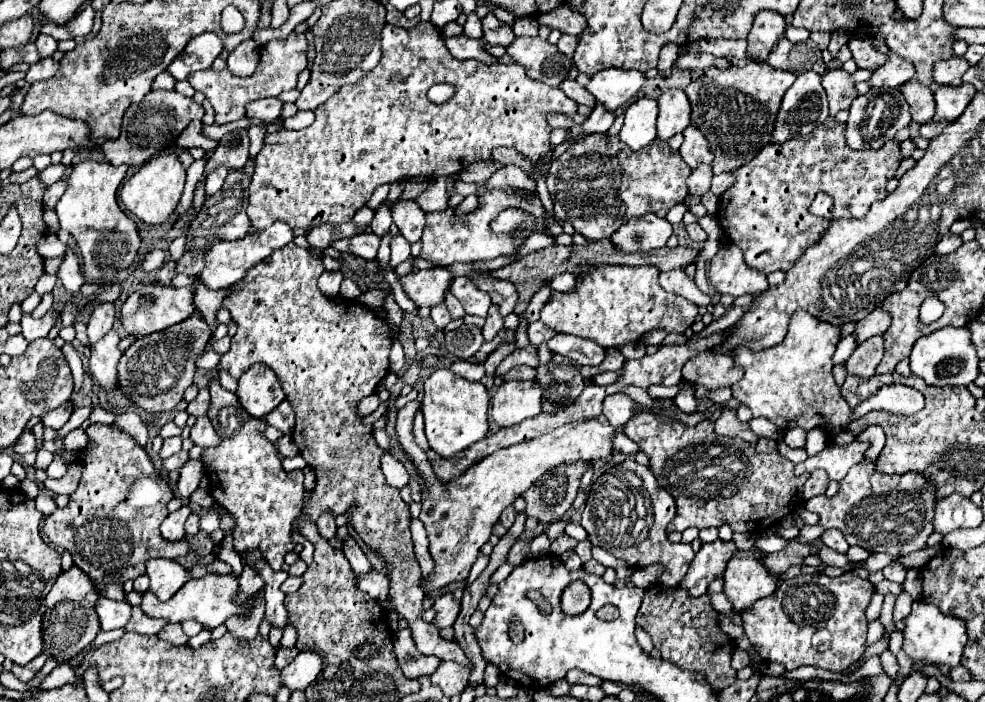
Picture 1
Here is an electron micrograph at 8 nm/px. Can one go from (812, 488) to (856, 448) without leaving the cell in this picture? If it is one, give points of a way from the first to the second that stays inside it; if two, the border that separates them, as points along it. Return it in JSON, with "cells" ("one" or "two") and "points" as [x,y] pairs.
{"cells":"two","points":[[809,473],[812,473],[814,470],[819,469],[825,470],[828,473],[829,479],[831,481]]}

